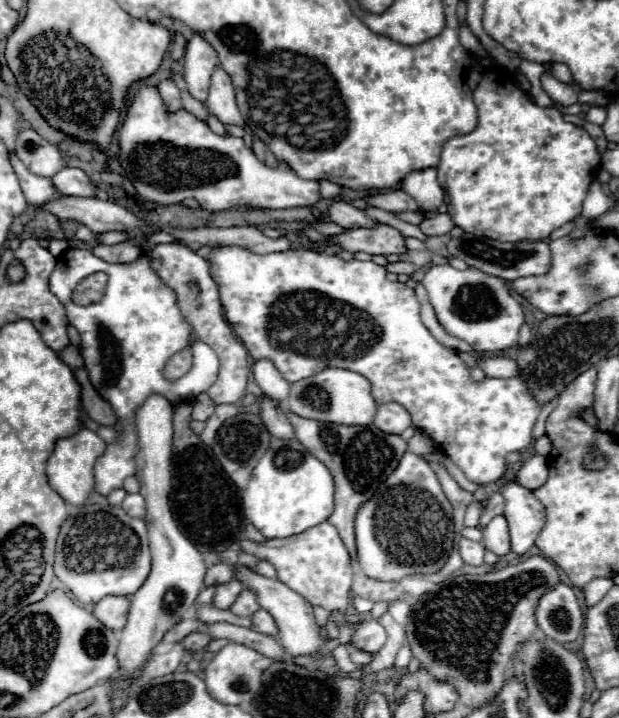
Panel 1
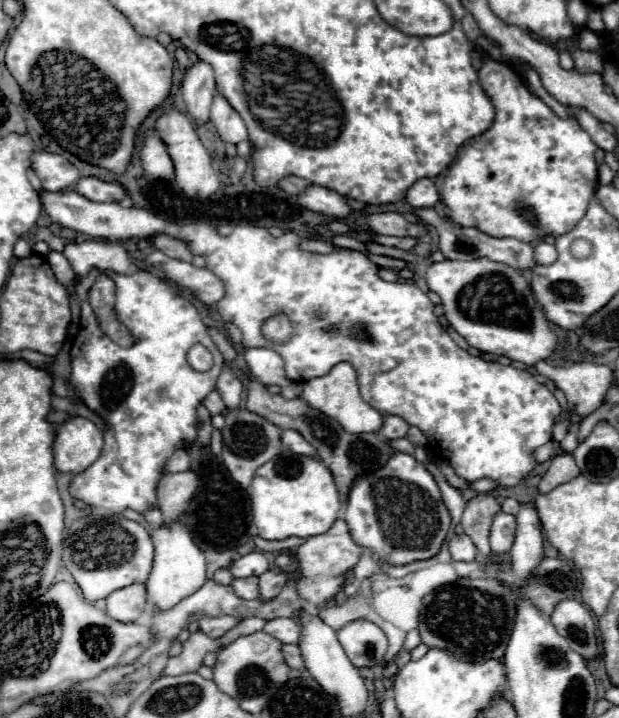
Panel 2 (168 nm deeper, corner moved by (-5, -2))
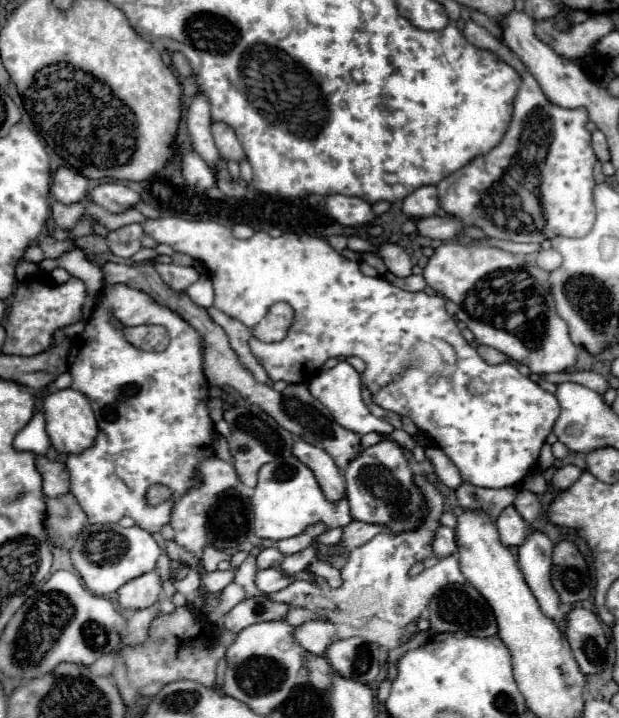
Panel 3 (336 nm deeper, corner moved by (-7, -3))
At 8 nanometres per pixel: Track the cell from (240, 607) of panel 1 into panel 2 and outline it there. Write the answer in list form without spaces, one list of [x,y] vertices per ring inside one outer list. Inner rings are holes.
[[[268,570],[268,572],[264,572],[260,576],[260,582],[258,582],[258,590],[260,590],[260,596],[258,598],[262,602],[272,600],[284,588],[284,584],[288,580],[290,580],[290,576],[284,574],[284,572],[280,572],[280,570]]]

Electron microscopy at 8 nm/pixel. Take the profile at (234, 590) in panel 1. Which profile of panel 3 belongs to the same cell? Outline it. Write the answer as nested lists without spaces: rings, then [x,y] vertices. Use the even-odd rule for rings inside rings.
[[[266,569],[266,571],[260,571],[256,575],[256,587],[262,591],[262,593],[276,593],[284,587],[288,587],[290,583],[294,581],[294,577],[288,577],[284,575],[280,569]]]

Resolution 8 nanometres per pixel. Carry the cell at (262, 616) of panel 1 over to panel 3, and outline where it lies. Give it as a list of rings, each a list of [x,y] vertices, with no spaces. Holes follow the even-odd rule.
[[[310,621],[300,625],[294,637],[312,655],[324,655],[330,643],[338,639],[338,633],[336,633],[336,625],[328,621]]]

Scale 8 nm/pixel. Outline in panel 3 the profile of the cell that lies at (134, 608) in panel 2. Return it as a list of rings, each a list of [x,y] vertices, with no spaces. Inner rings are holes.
[[[150,571],[122,585],[118,589],[118,595],[120,595],[118,601],[126,611],[136,611],[136,609],[146,609],[154,605],[160,593],[162,593],[160,575],[156,571]]]

